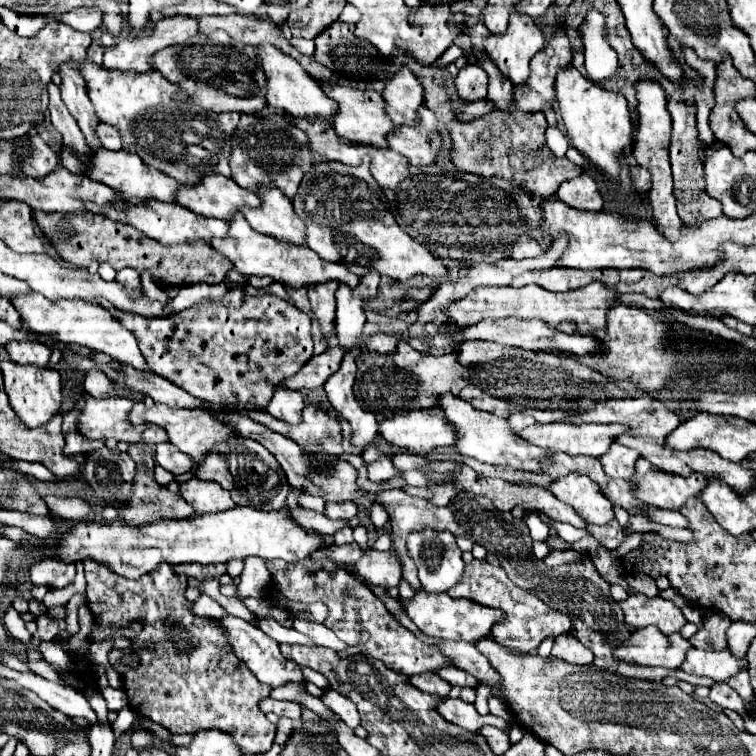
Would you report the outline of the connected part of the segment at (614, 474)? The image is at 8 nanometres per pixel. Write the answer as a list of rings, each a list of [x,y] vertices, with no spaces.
[[[617,442],[611,444],[609,452],[603,454],[599,458],[603,470],[607,472],[607,476],[611,478],[625,478],[625,480],[631,480],[633,472],[635,472],[635,462],[639,458],[639,452],[627,448],[627,446],[621,446]]]

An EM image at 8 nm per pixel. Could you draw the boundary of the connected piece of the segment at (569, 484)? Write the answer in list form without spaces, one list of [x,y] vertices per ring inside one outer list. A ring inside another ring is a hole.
[[[567,474],[553,480],[547,490],[569,504],[583,520],[587,520],[587,524],[607,524],[613,518],[611,502],[589,476]]]

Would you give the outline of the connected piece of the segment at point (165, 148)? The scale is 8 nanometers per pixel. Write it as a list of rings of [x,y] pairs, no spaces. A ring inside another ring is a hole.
[[[83,60],[83,64],[79,64],[79,72],[85,78],[87,96],[95,108],[97,118],[119,130],[123,140],[123,150],[133,148],[147,166],[157,168],[159,172],[173,176],[183,184],[197,184],[203,176],[209,174],[209,164],[217,162],[213,158],[217,154],[217,144],[227,144],[227,140],[231,140],[231,134],[241,116],[239,112],[221,112],[221,114],[205,112],[193,102],[175,100],[173,94],[177,92],[177,88],[175,84],[169,84],[169,80],[161,76],[161,72],[137,74],[137,72],[107,70],[99,64],[93,64],[91,60]]]

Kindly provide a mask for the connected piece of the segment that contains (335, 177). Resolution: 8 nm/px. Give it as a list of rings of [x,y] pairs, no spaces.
[[[333,160],[315,164],[315,168],[303,176],[293,198],[293,208],[305,222],[307,246],[327,262],[345,264],[357,276],[375,270],[403,280],[413,274],[443,276],[447,272],[439,258],[431,256],[425,246],[399,228],[383,204],[383,198],[377,196],[377,182],[363,166],[353,168]]]

